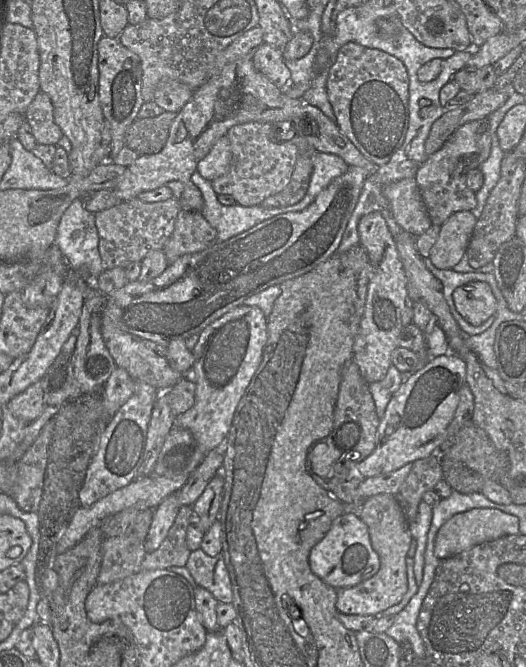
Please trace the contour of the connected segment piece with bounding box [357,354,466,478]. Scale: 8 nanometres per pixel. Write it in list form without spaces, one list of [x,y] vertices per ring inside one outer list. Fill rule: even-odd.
[[[456,354],[437,356],[427,361],[411,374],[404,374],[404,381],[390,399],[377,429],[374,451],[359,462],[358,470],[364,478],[395,471],[418,459],[428,457],[446,436],[449,423],[454,417],[459,402],[459,392],[466,378],[466,363]]]

